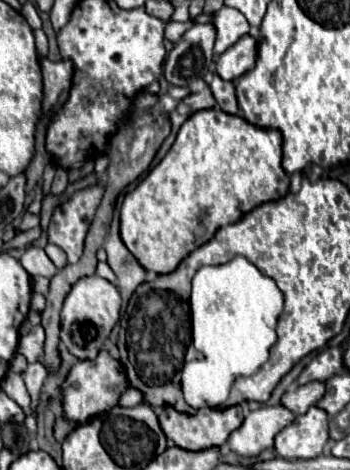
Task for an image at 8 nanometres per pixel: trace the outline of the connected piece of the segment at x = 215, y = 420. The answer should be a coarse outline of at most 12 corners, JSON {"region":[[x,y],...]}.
{"region":[[239,405],[157,411],[167,439],[185,451],[227,443],[243,423]]}

